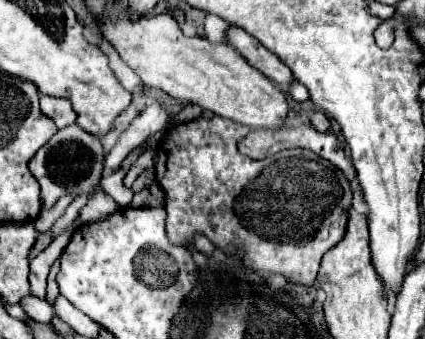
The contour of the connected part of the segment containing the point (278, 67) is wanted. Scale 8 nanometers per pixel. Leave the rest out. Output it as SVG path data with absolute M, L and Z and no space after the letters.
M231 26L227 30L227 36L229 36L229 44L233 44L241 52L241 56L245 56L245 60L249 60L249 64L253 64L253 68L263 72L267 78L271 78L283 88L295 82L293 72L281 62L281 58L269 52L265 46L261 46L261 42L249 36L245 30Z

